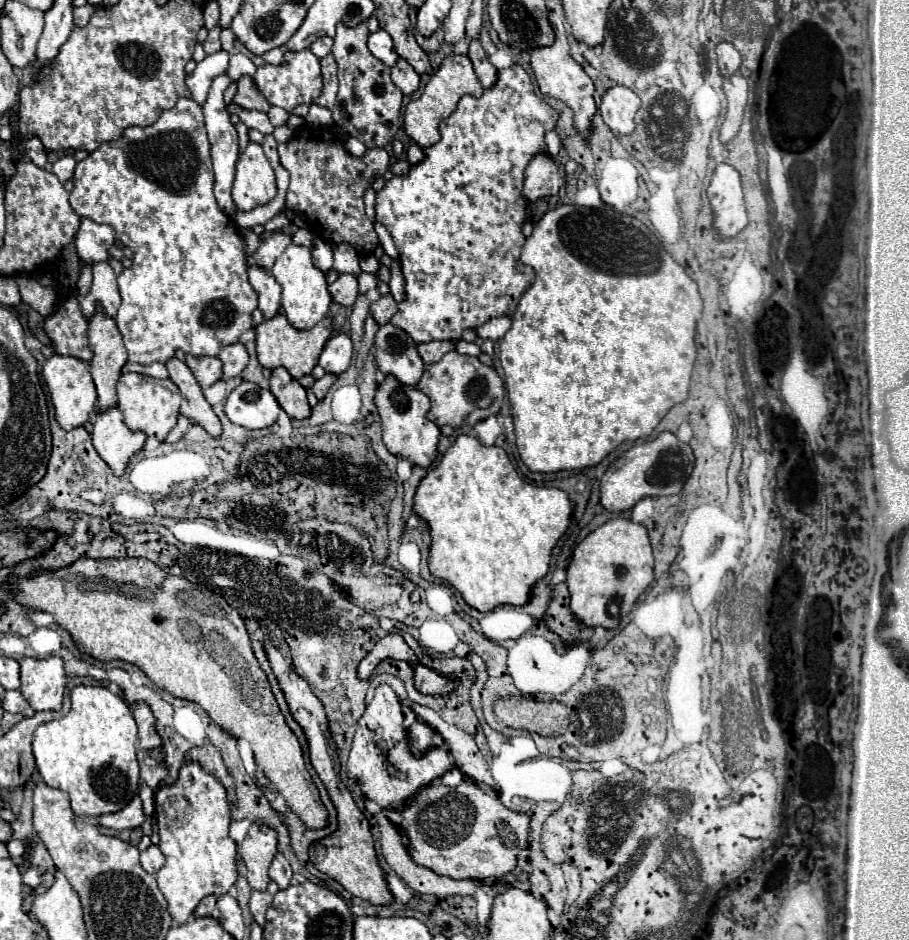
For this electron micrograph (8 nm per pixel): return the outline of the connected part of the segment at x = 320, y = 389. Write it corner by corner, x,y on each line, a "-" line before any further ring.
326,374
324,378
316,380
316,384
312,386
312,392
316,394
316,398
318,398
318,400
322,400
322,398
324,398
324,394
326,394
326,392
328,392
328,388
334,384
334,380
336,380
336,376
334,376
334,374

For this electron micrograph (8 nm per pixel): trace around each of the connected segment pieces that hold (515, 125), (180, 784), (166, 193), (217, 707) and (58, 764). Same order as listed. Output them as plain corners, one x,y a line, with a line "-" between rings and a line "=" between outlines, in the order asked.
512,64
510,68
498,72
498,78
496,78
494,86
484,90
484,94
480,98
474,98
470,94
462,96
460,102
458,102
458,108
454,110
454,114
440,122
440,142
426,148
424,150
424,160
420,164
412,166
406,176
394,176
378,192
378,196
376,196
376,220
388,228
390,236
396,242
396,248
400,252
400,266
402,266
402,274
404,274
404,282
406,282
406,300
398,306
398,312
390,322
394,326
402,328
406,334
410,334
410,338
416,344
432,342
432,340
460,340
464,330
478,328
480,324
488,322
490,318
496,318
496,316
512,318
514,316
514,312
518,308
518,302
520,302
520,296
524,294
524,290
534,280
534,270
520,262
520,250
524,246
522,226
524,226
524,220
526,220
526,198
522,196
524,170
536,154
546,152
544,134
548,130
554,130
556,122
558,122
558,112
552,106
548,106
534,92
534,86
532,86
532,80
530,80
528,72
520,64
=
186,762
180,766
174,784
156,790
154,816
160,850
166,856
166,864
156,874
158,888
168,902
168,912
174,922
184,924
204,896
226,894
238,878
236,842
228,836
230,802
226,788
200,762
=
180,98
176,102
176,106
170,108
170,110
164,110
162,116
152,126
146,126
146,128
132,126
132,128
124,130
120,140
104,142
86,160
76,164
76,172
74,172
72,180
74,180
74,190
70,192
70,206
76,210
76,214
86,216
86,218
90,218
98,224
102,224
102,222
110,224
116,232
118,242
128,246
134,252
132,268
126,268
118,276
118,288
120,288
122,304
120,304
118,314
116,314
116,324
118,324
120,334
124,336
124,346
128,350
128,362
138,362
142,366
148,366
152,362
166,362
168,358
172,358
176,354
176,350
182,350
182,352
192,354
192,356
218,356
218,352
224,346
240,342
242,332
252,328
252,310
258,306
258,298
256,298
256,292
252,290
252,286
248,282
246,254
242,252
242,246
244,246
242,234
238,232
236,224
228,216
224,216
224,212
220,212
220,208
214,200
214,194
212,194
210,144
208,144
208,138
206,138
202,108
194,100
=
80,558
72,566
56,572
40,572
34,578
12,580
8,588
16,588
16,600
20,604
52,614
56,622
72,634
76,648
80,646
80,652
104,662
116,658
126,660
138,666
158,688
164,688
176,698
186,698
200,704
220,728
230,732
234,738
244,738
250,742
256,752
258,766
272,780
274,788
286,798
286,804
292,808
292,812
296,812
308,828
324,828
328,824
328,814
320,802
318,788
304,766
302,748
292,730
286,726
284,716
280,714
272,696
268,678
254,658
244,620
234,608
226,604
220,594
192,584
186,578
172,576
144,558
=
74,686
70,692
72,708
60,720
40,724
32,738
36,768
42,780
70,794
76,816
98,818
118,812
140,786
136,742
138,728
128,704
104,686

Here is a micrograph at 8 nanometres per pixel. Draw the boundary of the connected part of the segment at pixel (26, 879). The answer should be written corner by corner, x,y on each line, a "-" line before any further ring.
32,866
32,868
28,868
28,872
22,876
22,882
24,882
26,886
30,886
30,888
36,888
36,886
40,886
40,882
42,882
40,874
44,874
44,872

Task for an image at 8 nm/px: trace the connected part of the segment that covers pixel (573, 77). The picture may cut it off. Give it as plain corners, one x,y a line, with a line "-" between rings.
554,26
554,32
556,32
556,40
554,40
552,46
542,46
542,48
530,50
530,66
532,66
532,70
534,70
536,82
538,82
538,86
540,86
540,92
546,94
546,96
552,96
552,98
558,98
558,100
566,102
566,104
574,110
574,124
576,124
576,128
578,128
582,134
590,134
590,118
592,118
594,112
596,112
596,104
594,104
594,98
592,98
592,94
594,94
594,84
592,84
592,80
588,78
588,74
582,70
582,66
572,60
566,34
560,32
560,30
556,30
556,26

